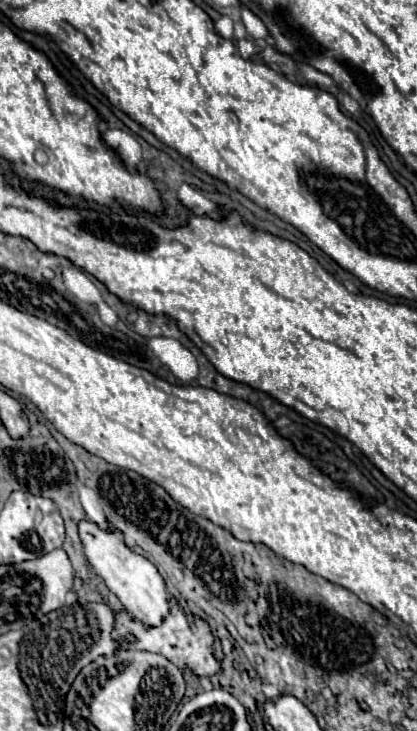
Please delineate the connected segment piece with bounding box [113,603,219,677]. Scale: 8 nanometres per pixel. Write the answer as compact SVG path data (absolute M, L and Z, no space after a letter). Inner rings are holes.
M177 603L171 605L171 615L159 627L145 627L143 623L133 621L127 613L115 615L113 637L119 641L119 649L145 649L151 653L159 653L159 655L167 657L171 663L175 663L177 667L187 667L199 677L213 675L219 671L219 661L213 657L213 635L209 631L207 623L201 621L199 617L185 615ZM125 633L133 633L137 637L137 643L123 641Z

